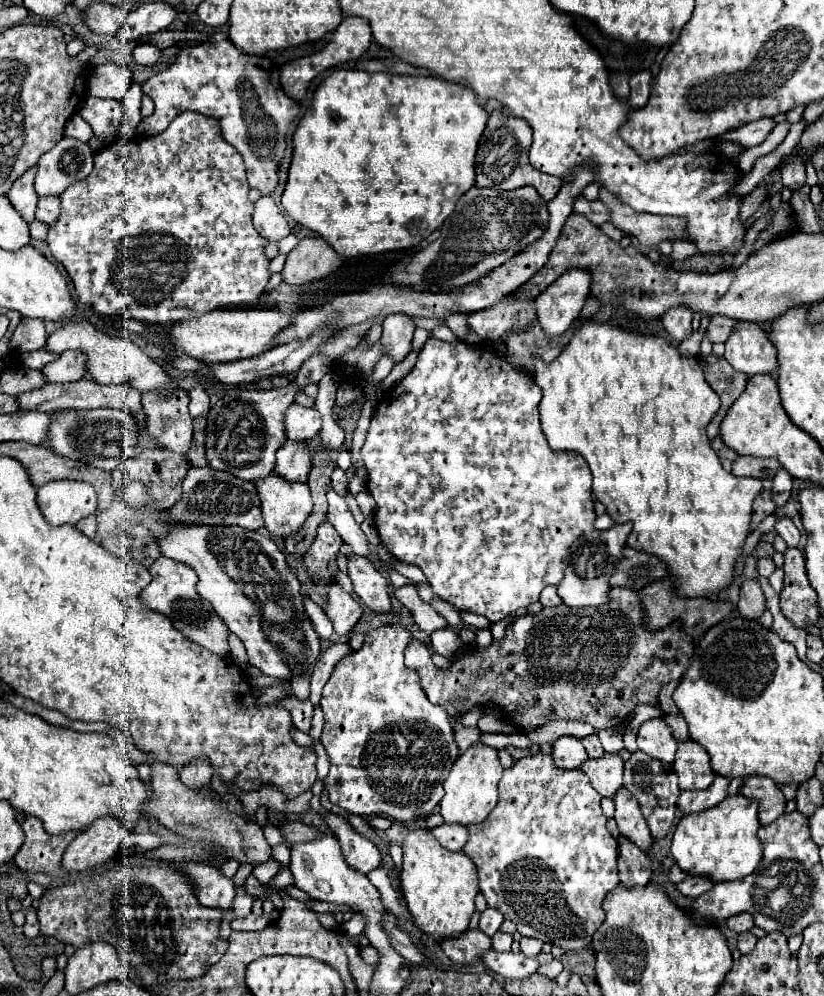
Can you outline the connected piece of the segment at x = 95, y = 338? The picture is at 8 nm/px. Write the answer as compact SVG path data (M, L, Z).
M67 320L63 322L57 330L53 330L43 346L49 354L59 354L65 350L79 350L87 356L87 372L95 378L99 384L131 384L139 392L147 390L157 390L157 392L171 392L177 388L175 382L169 380L165 370L153 362L137 344L123 340L123 338L113 338L107 336L105 332L97 330L89 320Z

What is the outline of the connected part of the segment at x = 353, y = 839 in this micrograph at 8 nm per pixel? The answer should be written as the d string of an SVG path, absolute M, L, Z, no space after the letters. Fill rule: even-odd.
M323 812L323 816L329 830L337 834L341 848L345 850L345 860L349 862L349 866L353 866L355 870L361 870L363 874L369 874L371 870L381 866L381 854L371 840L357 834L345 818L335 816L331 812Z

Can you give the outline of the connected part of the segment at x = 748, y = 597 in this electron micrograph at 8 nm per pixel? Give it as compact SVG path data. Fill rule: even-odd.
M749 580L749 584L745 582L741 586L741 592L739 592L739 614L745 616L745 618L759 618L765 610L765 598L763 598L763 592L761 592L761 586L759 582Z

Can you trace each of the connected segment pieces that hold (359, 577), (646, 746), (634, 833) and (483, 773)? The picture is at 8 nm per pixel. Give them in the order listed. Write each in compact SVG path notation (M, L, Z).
M349 556L347 576L353 580L355 594L369 608L373 608L375 612L387 612L391 608L389 582L379 570L375 570L371 560L363 556Z
M659 716L659 718L647 720L641 724L641 728L637 732L637 746L643 752L647 752L649 756L653 756L665 764L673 764L677 740L673 736L673 730L665 722L665 718Z
M621 788L613 796L613 804L615 804L615 820L619 832L631 838L639 848L647 850L653 844L653 838L649 834L649 826L643 818L639 802L633 798L633 794L627 788Z
M473 744L467 752L463 752L453 764L447 780L445 780L445 796L441 800L441 816L447 824L477 824L487 818L487 814L497 804L497 784L503 776L503 766L499 762L499 752L485 744Z

